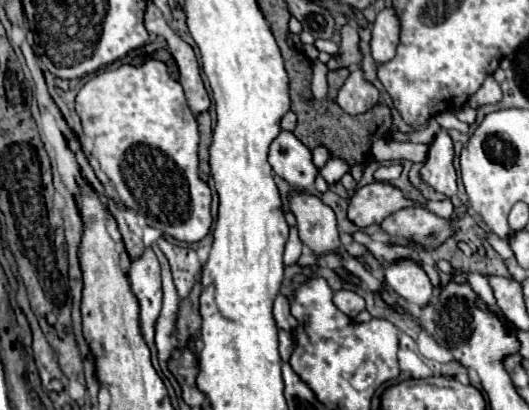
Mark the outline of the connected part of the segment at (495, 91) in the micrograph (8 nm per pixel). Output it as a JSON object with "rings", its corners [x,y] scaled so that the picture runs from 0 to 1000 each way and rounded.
{"rings":[[[921,185],[921,195],[902,220],[902,229],[894,229],[894,239],[887,239],[887,254],[894,263],[905,263],[913,254],[936,254],[943,244],[947,244],[947,210],[936,200],[932,185]]]}

